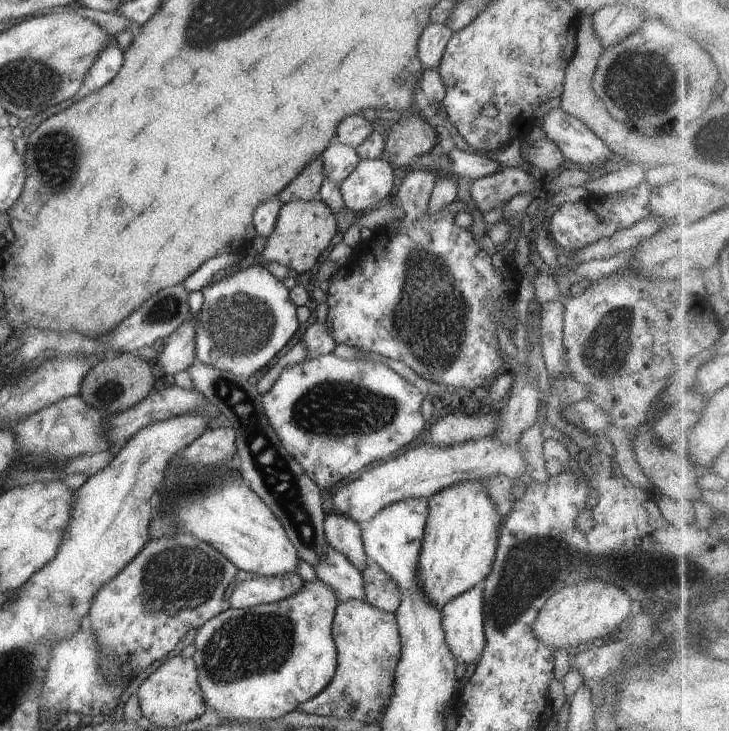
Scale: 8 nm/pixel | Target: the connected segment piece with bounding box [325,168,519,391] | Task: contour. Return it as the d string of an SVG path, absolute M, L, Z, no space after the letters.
M418 168L416 170L407 170L405 178L402 179L401 186L397 194L394 196L393 201L390 203L392 207L402 207L405 215L400 220L394 220L385 228L378 230L372 238L362 240L353 248L352 261L344 265L346 275L344 277L335 276L329 282L327 300L328 314L326 317L326 328L330 330L332 338L336 340L337 344L347 344L360 351L380 354L382 357L398 360L404 362L406 366L412 368L416 374L432 380L438 386L454 386L454 388L467 388L468 390L476 390L476 388L488 387L496 379L496 377L505 371L507 367L500 356L501 347L497 341L496 326L504 326L506 330L510 331L516 326L516 314L512 310L514 301L516 301L516 290L519 286L519 271L514 264L504 264L501 268L494 268L492 264L491 255L486 254L480 248L480 245L474 239L470 229L460 227L455 222L456 214L458 212L470 213L472 208L469 207L464 201L454 199L449 205L437 211L434 214L427 214L428 204L430 202L430 194L434 189L435 182L440 178L440 174L434 170L426 170L426 168Z

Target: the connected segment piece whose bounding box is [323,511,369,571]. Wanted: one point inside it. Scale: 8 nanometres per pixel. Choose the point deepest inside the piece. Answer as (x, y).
(342, 533)

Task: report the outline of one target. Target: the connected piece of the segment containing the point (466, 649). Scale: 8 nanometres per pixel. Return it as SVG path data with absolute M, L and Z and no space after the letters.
M479 582L460 596L453 598L442 611L442 628L444 628L444 640L452 652L452 656L456 658L457 664L465 664L466 667L471 667L476 664L480 658L486 637L484 634L484 587L483 582Z

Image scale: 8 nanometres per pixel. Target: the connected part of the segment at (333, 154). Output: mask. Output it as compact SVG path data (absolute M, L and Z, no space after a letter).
M333 141L321 154L322 172L324 178L330 178L332 182L340 184L354 168L360 164L361 158L355 148Z

